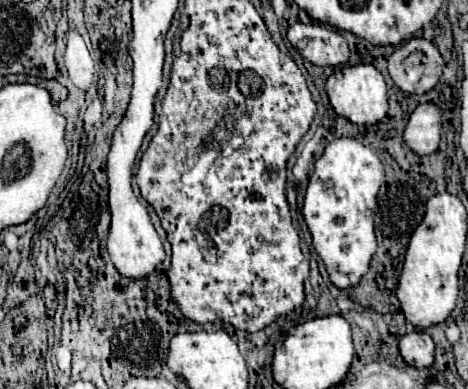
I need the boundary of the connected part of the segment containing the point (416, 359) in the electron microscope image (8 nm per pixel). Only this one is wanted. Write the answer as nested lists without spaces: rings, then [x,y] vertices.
[[[422,330],[404,334],[400,338],[400,354],[414,368],[428,368],[434,362],[434,342]]]

